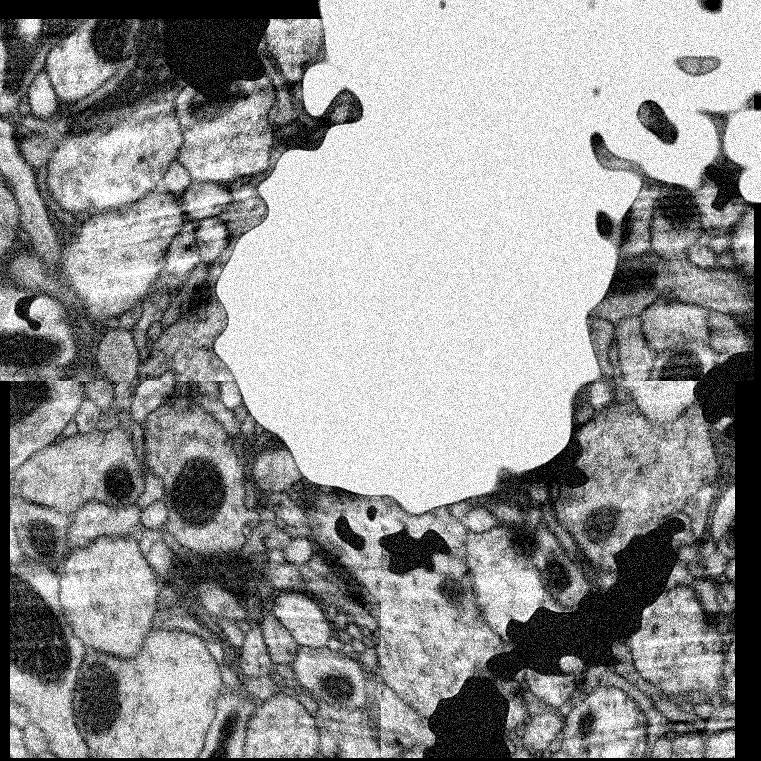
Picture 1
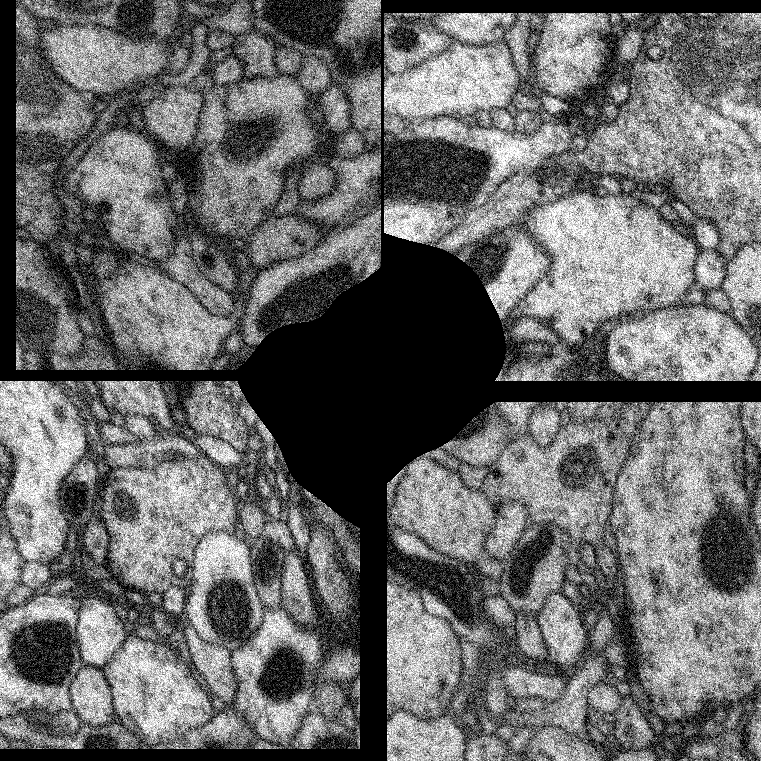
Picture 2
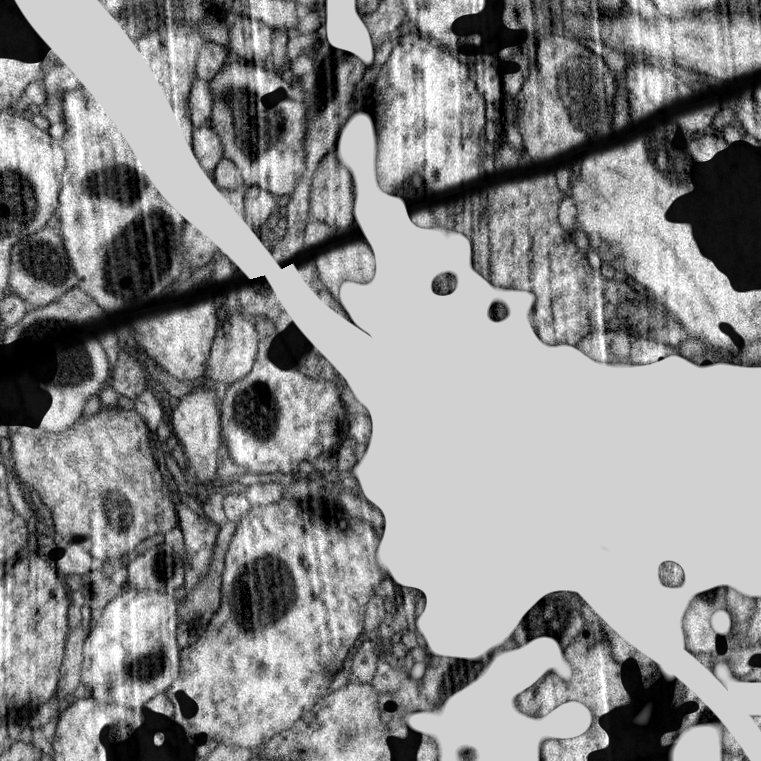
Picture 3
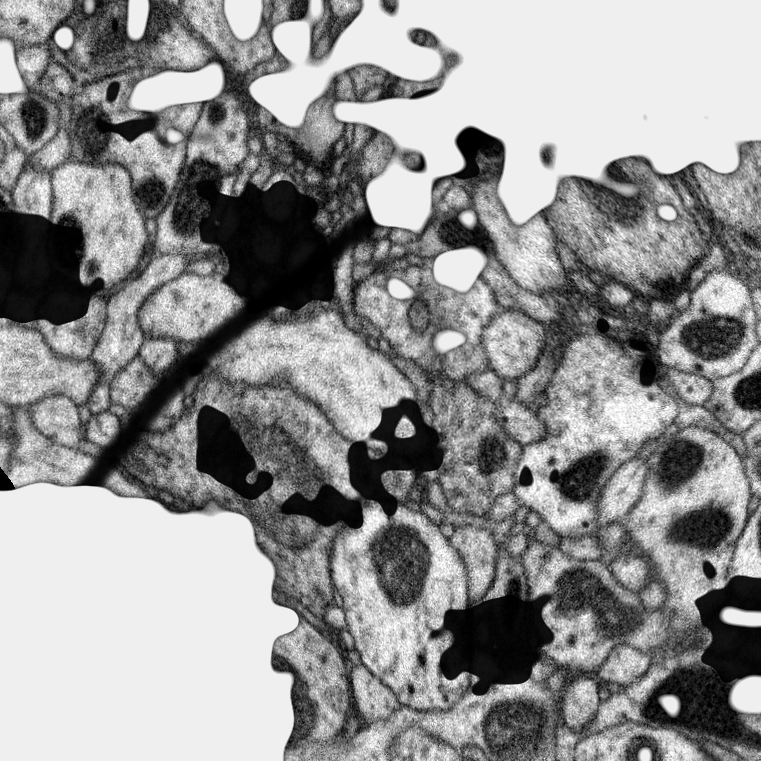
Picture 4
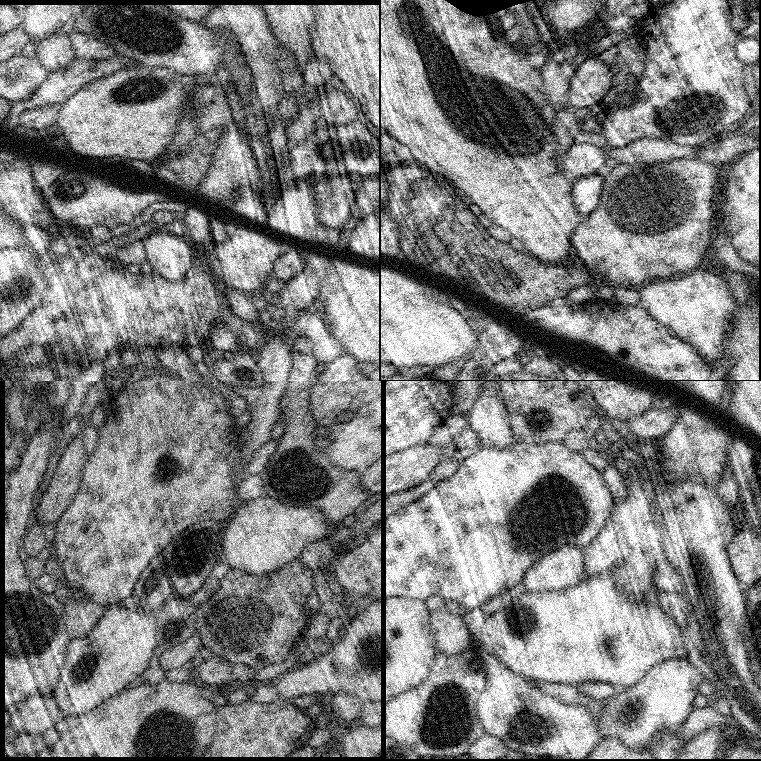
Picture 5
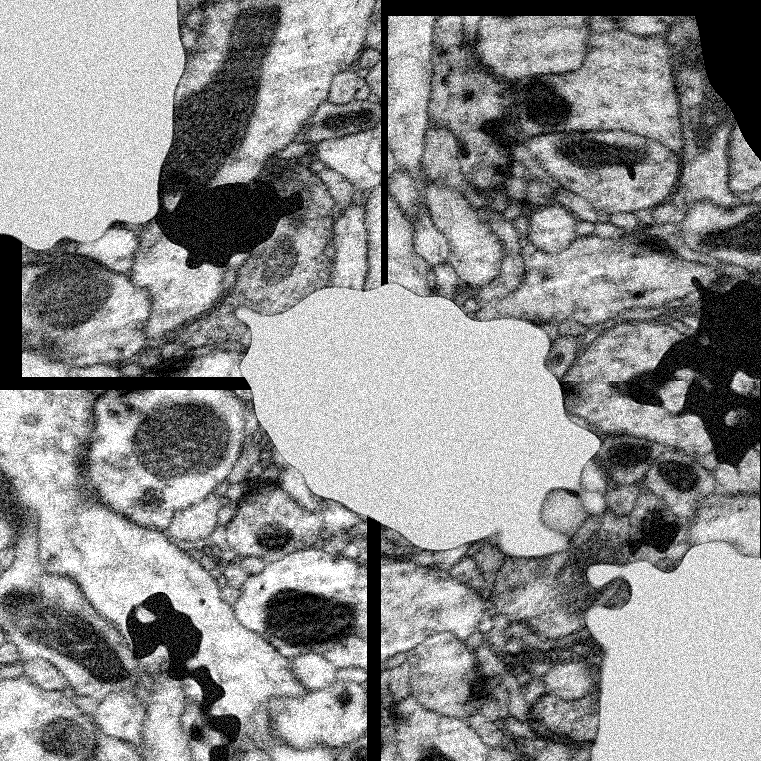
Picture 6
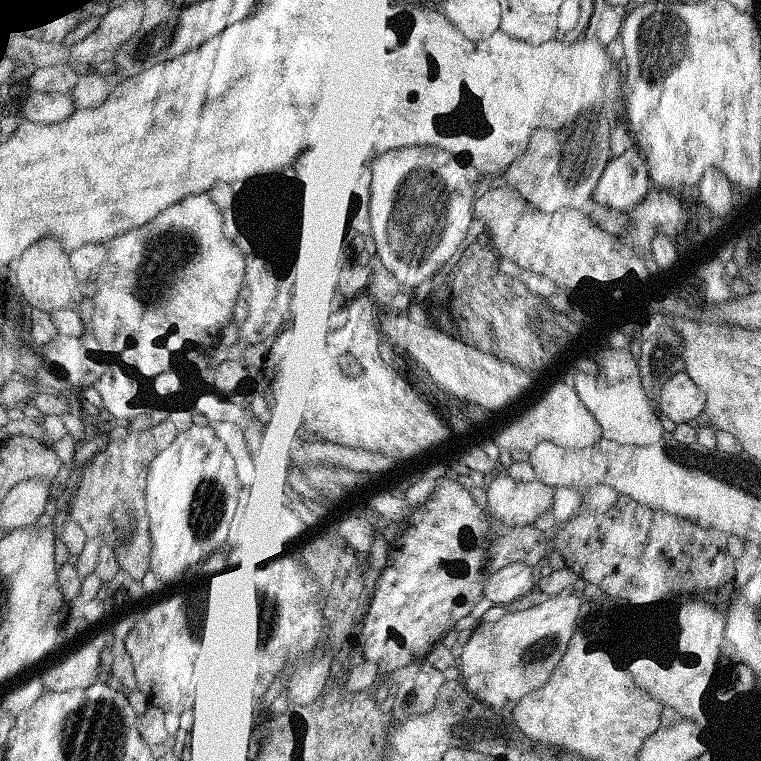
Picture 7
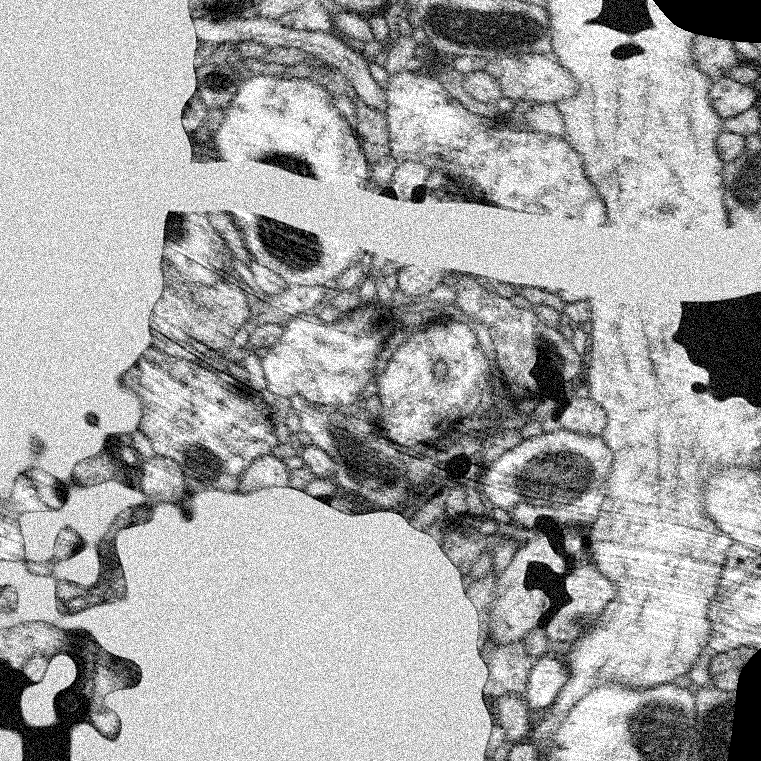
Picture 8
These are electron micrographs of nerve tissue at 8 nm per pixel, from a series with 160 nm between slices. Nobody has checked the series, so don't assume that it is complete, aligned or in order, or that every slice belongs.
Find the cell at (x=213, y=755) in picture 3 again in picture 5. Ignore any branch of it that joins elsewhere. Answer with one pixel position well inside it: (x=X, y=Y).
(x=57, y=498)

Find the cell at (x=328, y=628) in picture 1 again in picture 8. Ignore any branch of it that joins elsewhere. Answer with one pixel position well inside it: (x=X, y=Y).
(x=163, y=483)

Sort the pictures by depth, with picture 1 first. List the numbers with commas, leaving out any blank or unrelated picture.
1, 2, 3, 4, 5, 6, 7, 8

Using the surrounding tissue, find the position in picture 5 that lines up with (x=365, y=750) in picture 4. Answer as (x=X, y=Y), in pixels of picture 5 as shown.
(x=728, y=289)

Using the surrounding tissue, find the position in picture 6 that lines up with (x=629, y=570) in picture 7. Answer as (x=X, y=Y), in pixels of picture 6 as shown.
(x=488, y=107)

